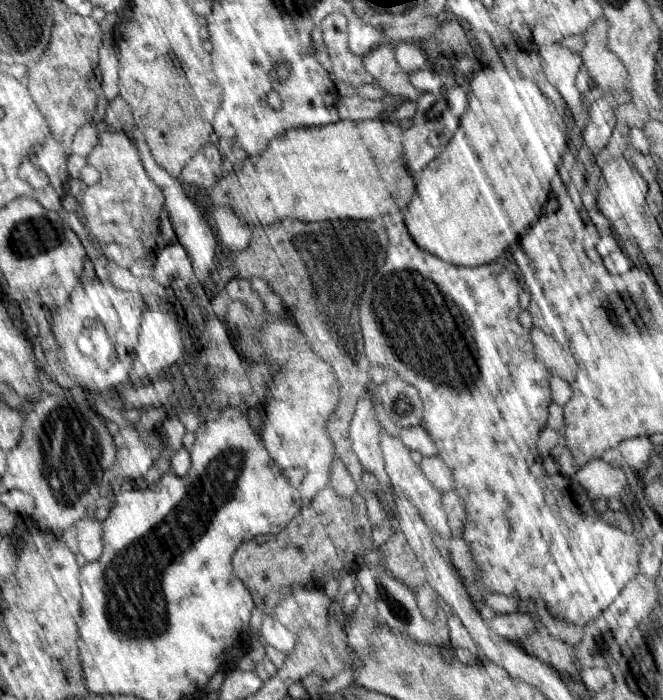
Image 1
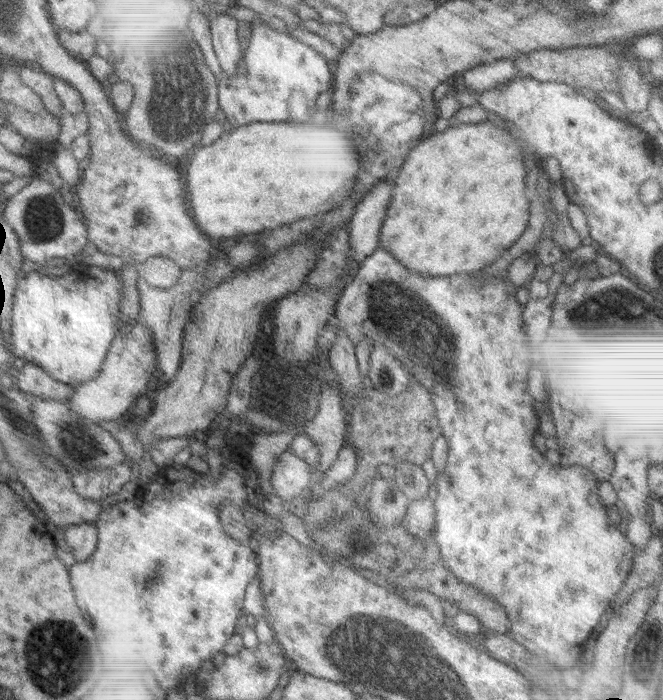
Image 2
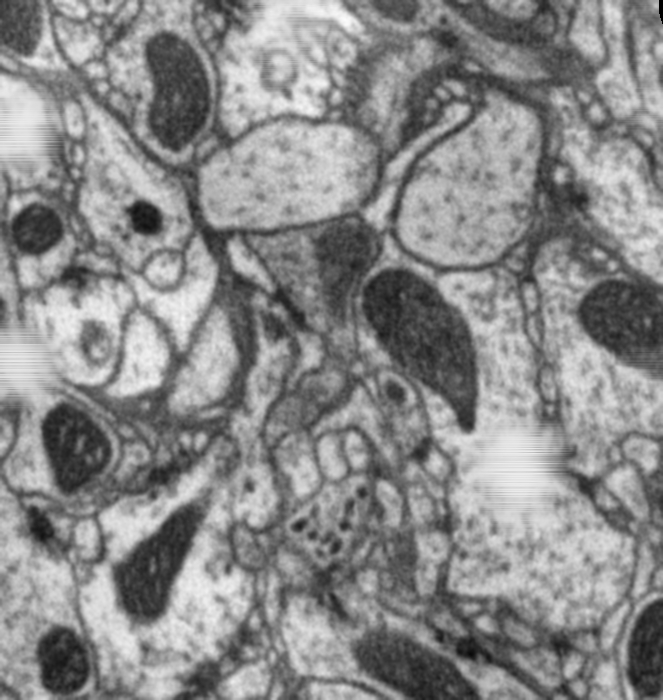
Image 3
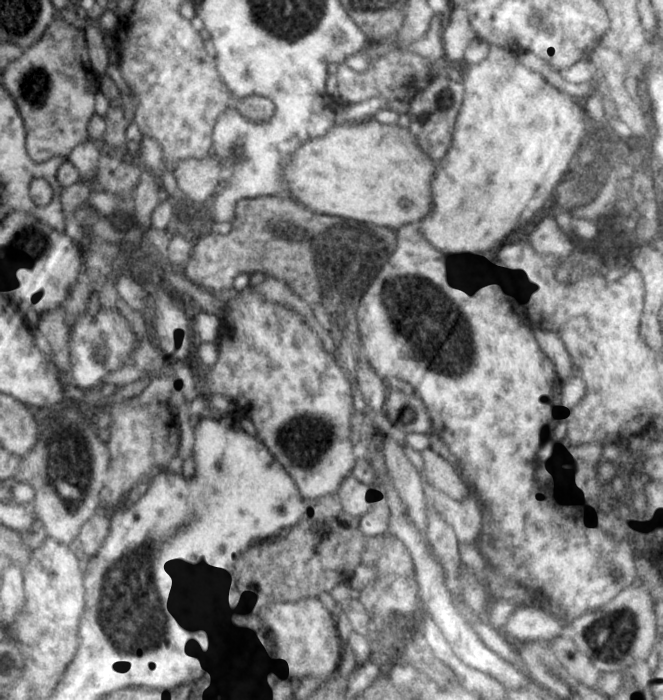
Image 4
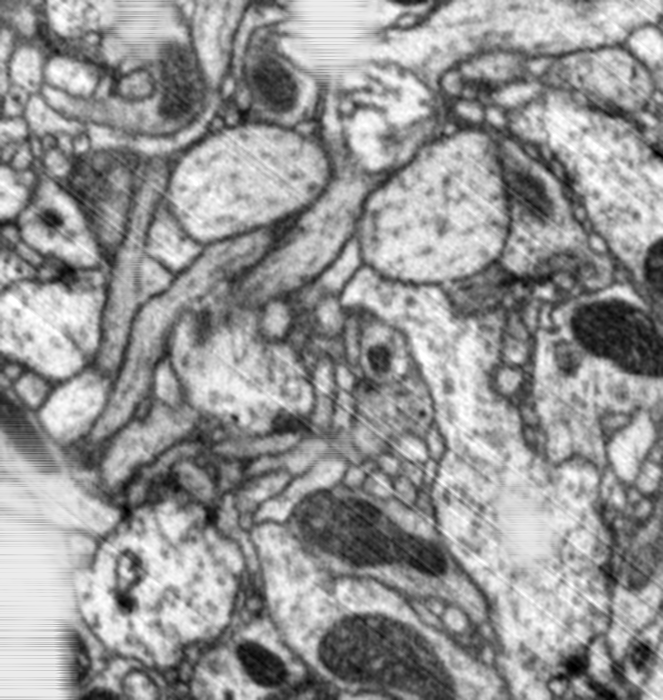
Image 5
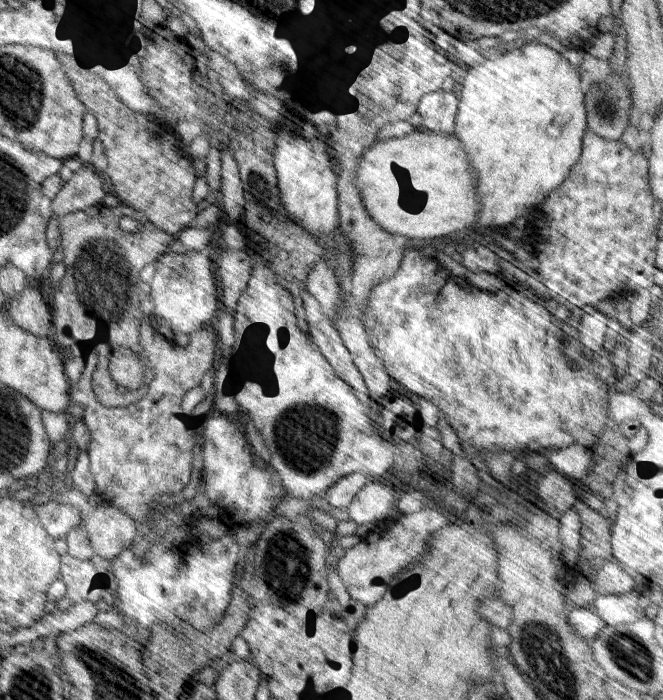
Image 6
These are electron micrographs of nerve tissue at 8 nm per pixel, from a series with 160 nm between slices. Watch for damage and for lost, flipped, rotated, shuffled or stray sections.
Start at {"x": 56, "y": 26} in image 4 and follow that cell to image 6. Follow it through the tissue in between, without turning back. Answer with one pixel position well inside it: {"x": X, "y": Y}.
{"x": 24, "y": 92}

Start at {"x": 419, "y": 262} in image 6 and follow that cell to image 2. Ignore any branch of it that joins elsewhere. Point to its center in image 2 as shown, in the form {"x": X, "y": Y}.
{"x": 535, "y": 536}

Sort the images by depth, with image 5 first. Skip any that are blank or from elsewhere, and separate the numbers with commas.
5, 2, 3, 1, 4, 6

